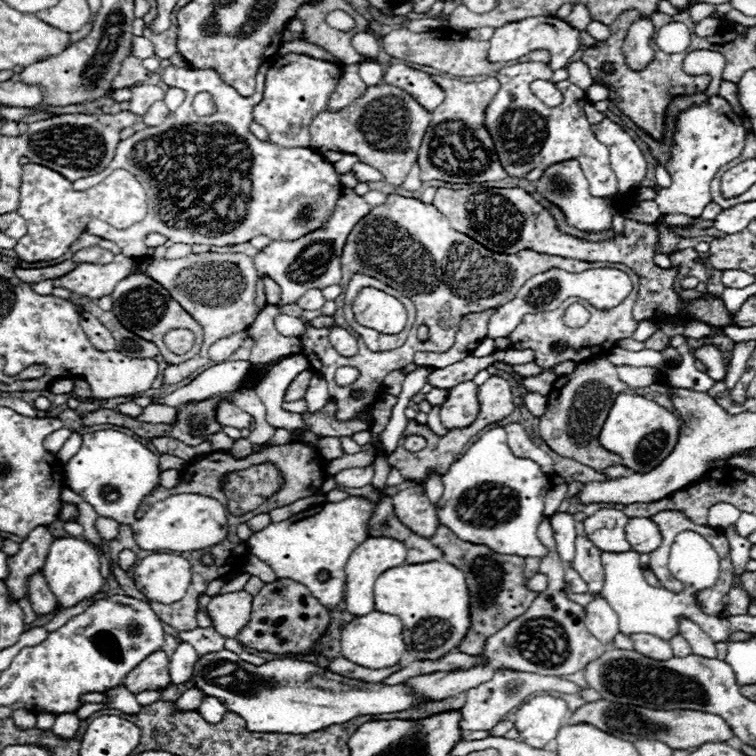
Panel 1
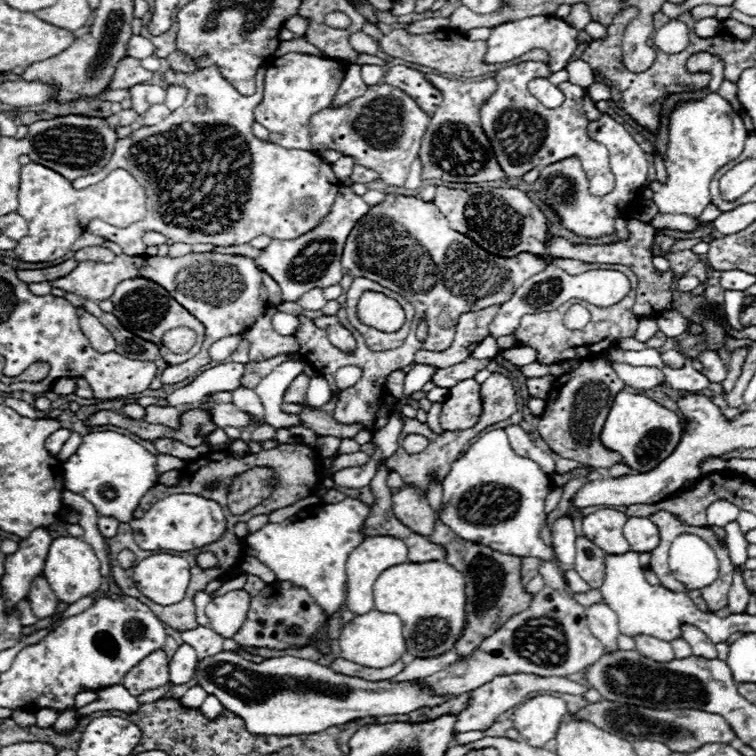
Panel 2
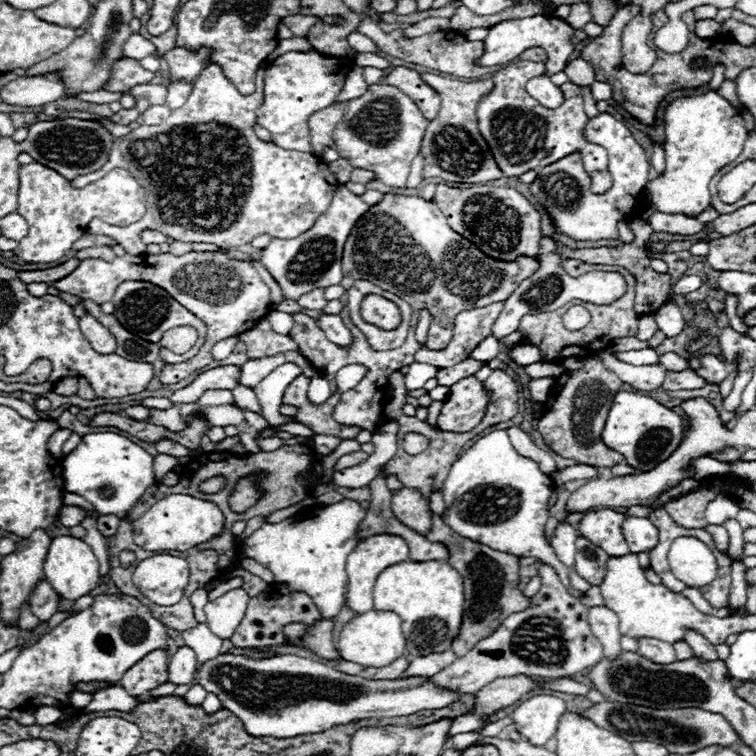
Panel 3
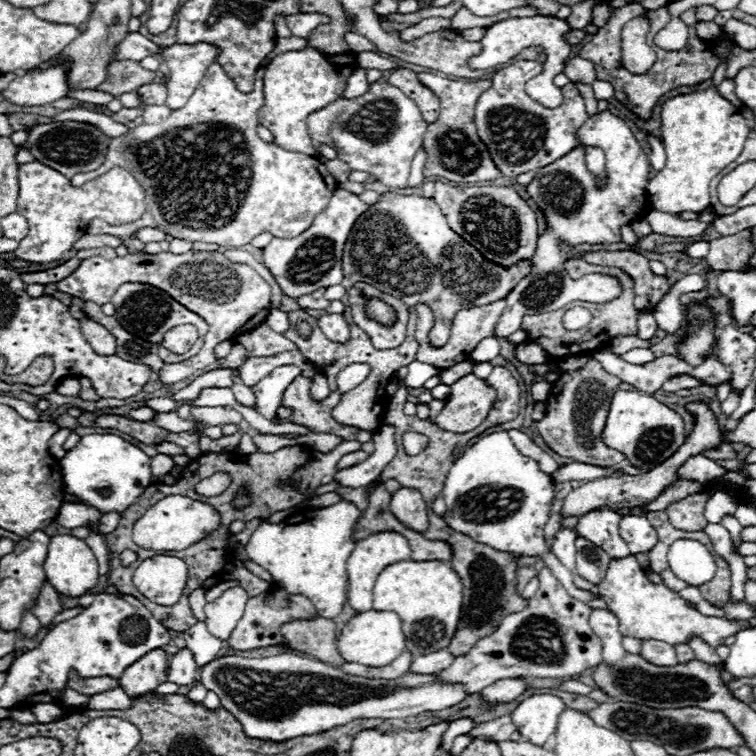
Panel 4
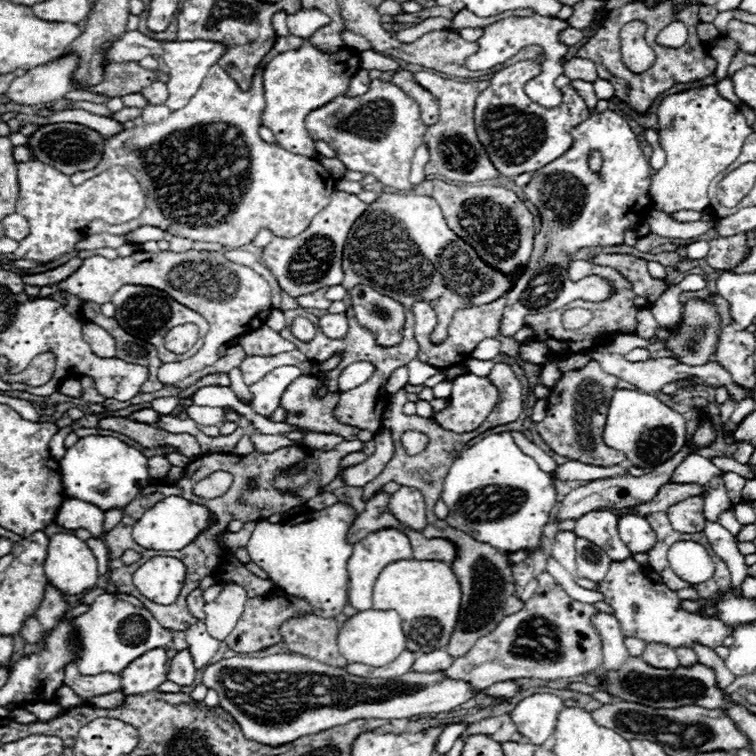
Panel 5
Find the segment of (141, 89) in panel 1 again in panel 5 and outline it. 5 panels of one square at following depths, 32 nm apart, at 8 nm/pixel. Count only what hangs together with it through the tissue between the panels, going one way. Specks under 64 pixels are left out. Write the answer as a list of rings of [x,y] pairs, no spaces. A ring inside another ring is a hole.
[[[156,80],[156,82],[152,82],[150,86],[146,86],[146,88],[142,90],[142,94],[148,98],[150,104],[164,104],[166,98],[168,98],[168,86],[166,86],[164,82]]]

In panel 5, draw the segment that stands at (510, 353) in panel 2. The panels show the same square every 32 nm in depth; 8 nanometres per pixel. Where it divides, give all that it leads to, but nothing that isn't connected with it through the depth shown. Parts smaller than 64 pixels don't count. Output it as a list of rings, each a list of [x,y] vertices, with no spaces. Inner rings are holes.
[[[530,340],[524,343],[522,350],[520,350],[520,356],[522,360],[526,362],[534,362],[534,364],[544,365],[550,352],[548,347],[537,340]]]

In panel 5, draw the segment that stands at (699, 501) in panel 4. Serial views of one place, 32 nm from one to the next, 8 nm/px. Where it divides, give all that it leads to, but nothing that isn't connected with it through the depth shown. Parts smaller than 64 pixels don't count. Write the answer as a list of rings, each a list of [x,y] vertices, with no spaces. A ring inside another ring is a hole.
[[[694,496],[670,506],[668,516],[670,516],[672,528],[684,534],[702,532],[702,508],[704,508],[702,496]]]

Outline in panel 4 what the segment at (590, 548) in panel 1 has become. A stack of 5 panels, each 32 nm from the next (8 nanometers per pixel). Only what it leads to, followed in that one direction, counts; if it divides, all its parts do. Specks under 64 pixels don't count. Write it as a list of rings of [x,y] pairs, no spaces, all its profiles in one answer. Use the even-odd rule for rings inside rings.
[[[576,538],[576,572],[578,576],[598,584],[604,580],[610,556],[586,538]]]

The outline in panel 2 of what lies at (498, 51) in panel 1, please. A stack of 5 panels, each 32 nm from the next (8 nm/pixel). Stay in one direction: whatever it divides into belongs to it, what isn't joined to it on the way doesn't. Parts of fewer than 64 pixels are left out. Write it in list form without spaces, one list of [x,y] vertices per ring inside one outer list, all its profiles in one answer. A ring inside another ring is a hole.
[[[530,16],[530,18],[522,18],[522,20],[514,20],[514,22],[504,22],[496,28],[492,28],[492,34],[486,40],[488,50],[486,50],[484,62],[486,64],[504,64],[532,48],[542,48],[550,56],[550,60],[548,60],[550,72],[558,72],[558,70],[566,68],[566,64],[570,62],[570,56],[574,54],[574,50],[578,46],[576,34],[578,34],[576,28],[572,28],[570,24],[566,24],[564,20],[554,18],[554,16]]]

